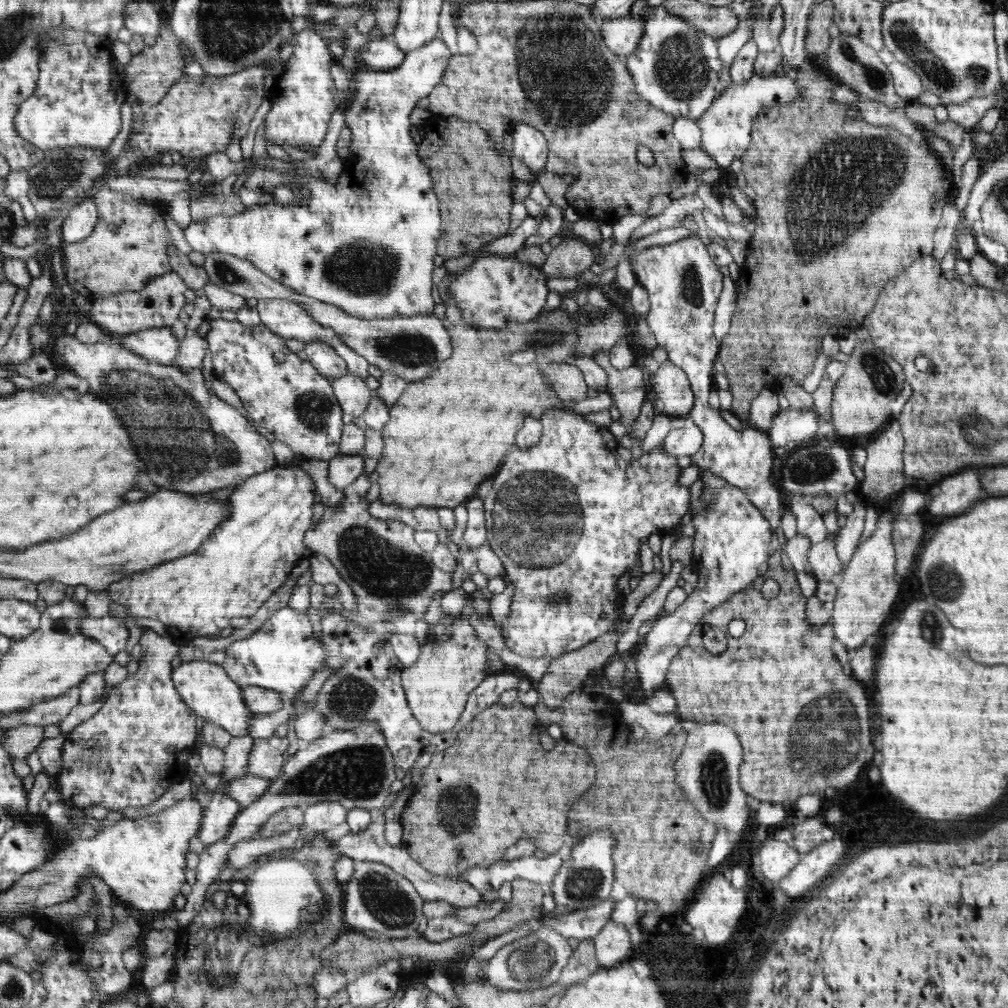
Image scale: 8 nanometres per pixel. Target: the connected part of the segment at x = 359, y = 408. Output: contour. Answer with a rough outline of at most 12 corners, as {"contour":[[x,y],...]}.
{"contour":[[364,379],[330,381],[343,412],[363,416],[374,395]]}

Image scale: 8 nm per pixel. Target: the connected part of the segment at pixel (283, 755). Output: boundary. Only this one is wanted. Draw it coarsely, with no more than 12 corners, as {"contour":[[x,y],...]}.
{"contour":[[288,738],[254,740],[246,774],[276,778],[287,760]]}

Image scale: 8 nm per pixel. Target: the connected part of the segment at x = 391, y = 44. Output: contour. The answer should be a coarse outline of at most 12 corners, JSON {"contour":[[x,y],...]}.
{"contour":[[371,37],[358,58],[369,70],[388,72],[405,54],[392,37]]}

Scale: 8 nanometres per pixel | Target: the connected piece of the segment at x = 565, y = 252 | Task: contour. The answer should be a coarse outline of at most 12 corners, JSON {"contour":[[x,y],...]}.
{"contour":[[563,237],[540,270],[575,278],[595,264],[592,245]]}

